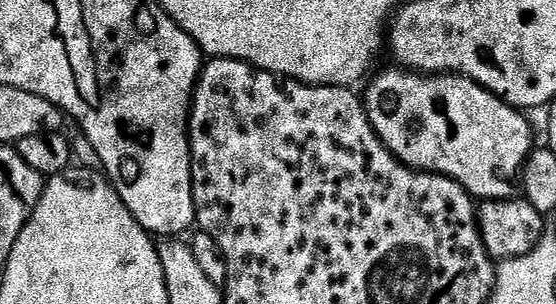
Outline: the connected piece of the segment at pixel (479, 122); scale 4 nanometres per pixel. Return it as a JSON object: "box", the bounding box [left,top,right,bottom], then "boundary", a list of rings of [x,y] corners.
{"box":[362,69,533,201],"boundary":[[[394,69],[395,71],[383,71],[367,87],[367,92],[362,92],[363,109],[369,119],[369,125],[377,133],[377,137],[393,153],[393,157],[401,160],[406,167],[415,171],[428,171],[431,175],[447,175],[453,181],[460,183],[468,193],[476,200],[486,201],[489,199],[514,199],[517,195],[517,180],[520,178],[525,161],[533,150],[531,143],[531,123],[526,119],[522,110],[510,107],[503,99],[499,99],[491,91],[486,91],[480,83],[474,83],[463,75],[425,75],[410,69]]]}

